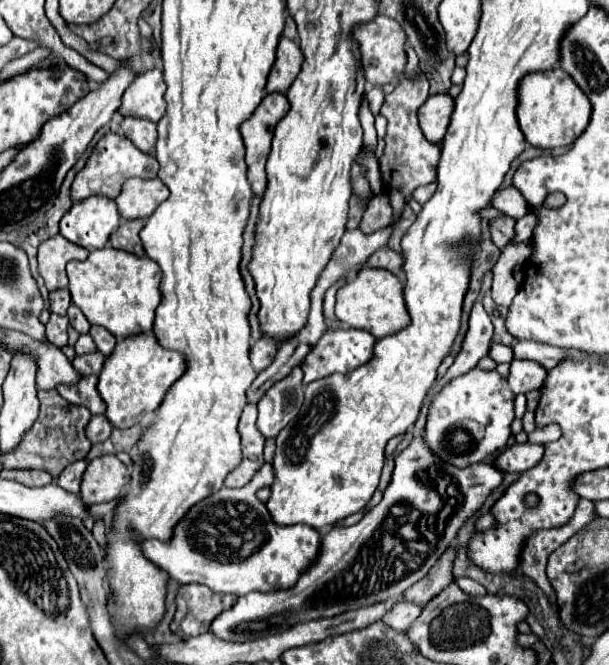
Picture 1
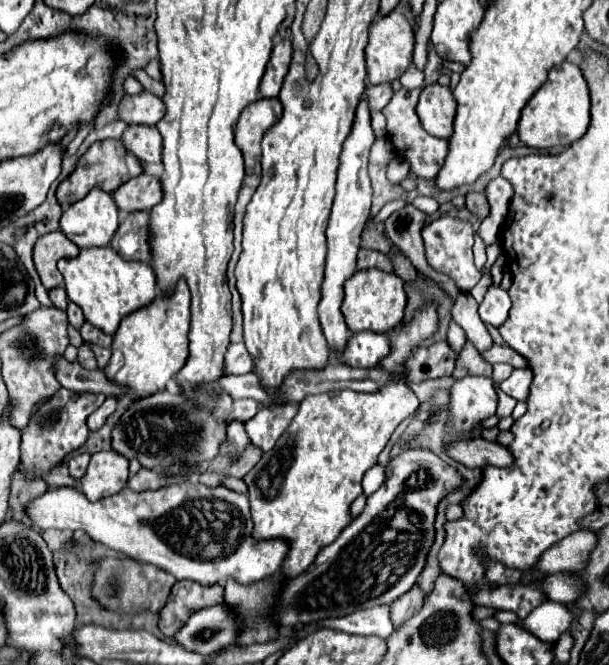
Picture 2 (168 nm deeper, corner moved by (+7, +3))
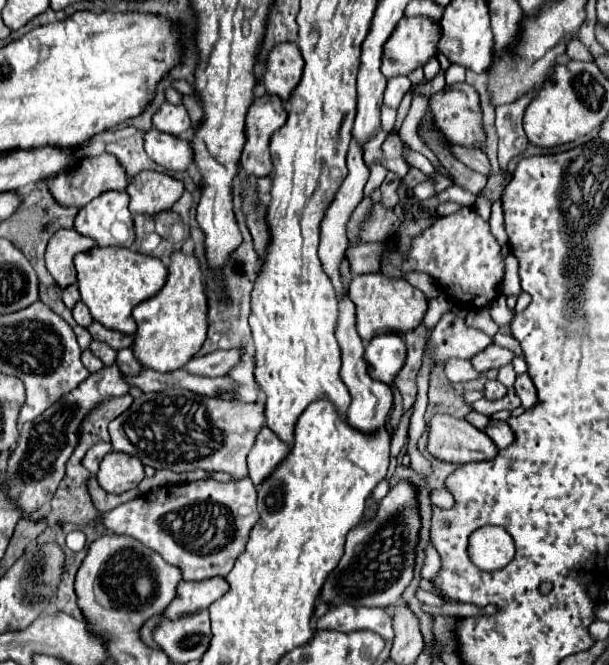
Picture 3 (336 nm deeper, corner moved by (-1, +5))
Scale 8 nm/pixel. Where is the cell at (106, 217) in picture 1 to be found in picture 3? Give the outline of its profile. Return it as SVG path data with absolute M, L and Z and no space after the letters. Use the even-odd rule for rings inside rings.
M103 192L95 200L91 200L87 206L83 206L75 216L75 230L83 236L93 238L99 246L125 246L129 248L135 240L133 232L133 218L127 208L129 196L127 192ZM123 222L129 228L129 240L117 242L111 236L111 224Z

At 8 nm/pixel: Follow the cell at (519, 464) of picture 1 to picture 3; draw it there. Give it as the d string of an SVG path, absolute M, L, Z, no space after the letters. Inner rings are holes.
M435 414L429 430L429 452L445 462L467 464L493 460L499 454L499 448L473 424L447 414Z

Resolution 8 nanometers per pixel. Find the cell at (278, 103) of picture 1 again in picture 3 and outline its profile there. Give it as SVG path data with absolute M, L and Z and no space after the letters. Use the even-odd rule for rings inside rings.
M261 96L257 98L249 112L245 122L245 134L247 142L241 154L241 168L251 176L271 176L273 164L269 156L269 140L275 130L283 126L287 120L287 112L283 108L281 98L277 96Z

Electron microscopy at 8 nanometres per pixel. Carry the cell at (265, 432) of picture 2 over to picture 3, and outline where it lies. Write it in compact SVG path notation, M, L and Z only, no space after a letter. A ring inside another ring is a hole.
M267 426L259 430L257 440L247 456L249 478L255 486L259 486L273 472L273 468L287 456L289 446L289 442L279 440L277 434L273 434L273 430L269 430Z

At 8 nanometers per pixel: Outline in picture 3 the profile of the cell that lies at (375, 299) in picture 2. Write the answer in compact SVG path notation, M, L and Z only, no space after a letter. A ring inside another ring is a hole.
M381 272L355 276L349 286L349 294L357 308L357 332L363 342L369 342L373 336L385 332L405 334L421 324L427 310L427 298L421 294L421 290L411 286L407 280L389 278Z

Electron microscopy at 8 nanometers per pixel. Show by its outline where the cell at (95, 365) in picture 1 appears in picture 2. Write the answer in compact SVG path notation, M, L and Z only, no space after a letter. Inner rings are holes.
M83 344L83 346L79 348L77 360L79 360L79 364L81 364L83 368L87 368L87 370L95 370L95 368L97 368L97 360L95 360L95 354L93 354L93 350L89 348L89 344Z

